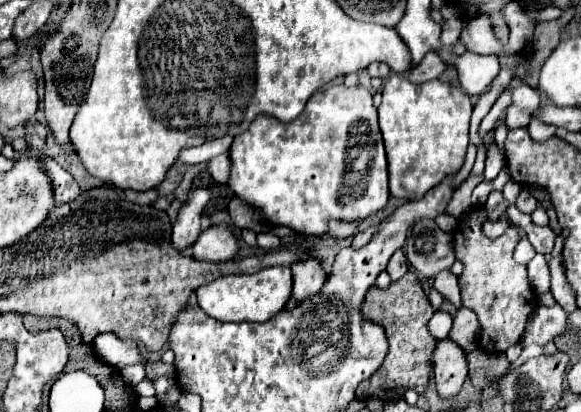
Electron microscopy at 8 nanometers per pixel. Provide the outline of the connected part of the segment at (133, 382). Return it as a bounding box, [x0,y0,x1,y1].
[120,364,145,387]

